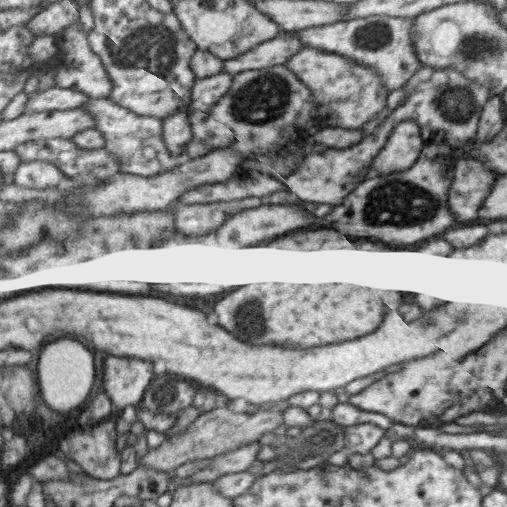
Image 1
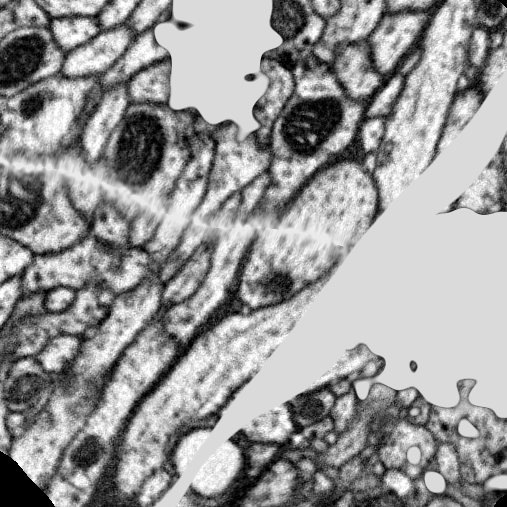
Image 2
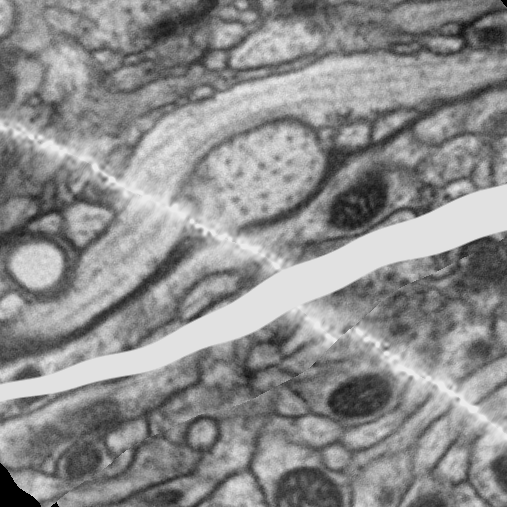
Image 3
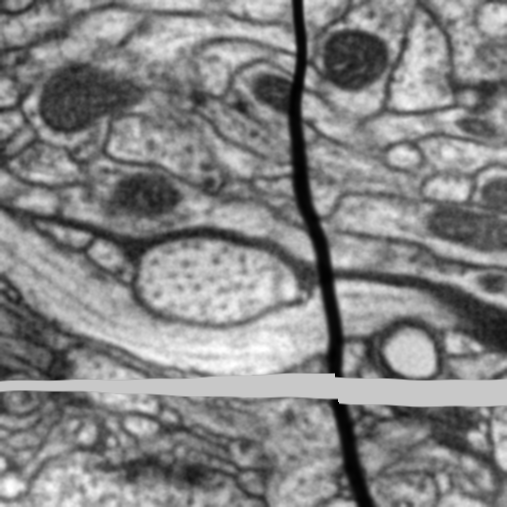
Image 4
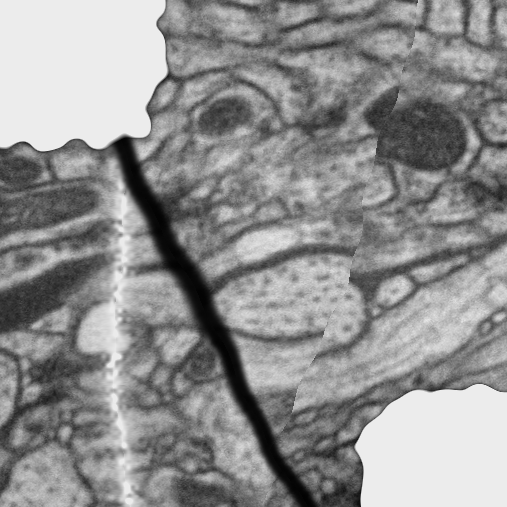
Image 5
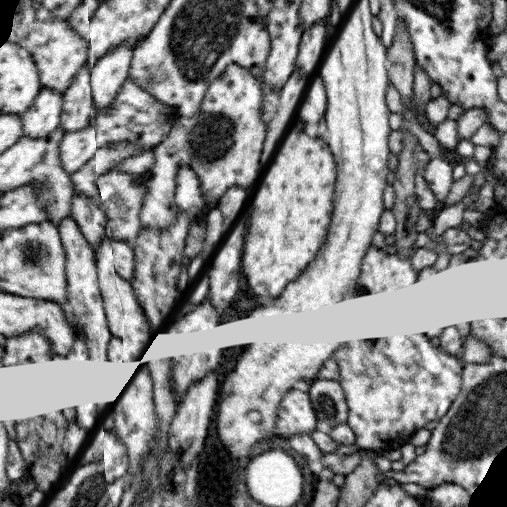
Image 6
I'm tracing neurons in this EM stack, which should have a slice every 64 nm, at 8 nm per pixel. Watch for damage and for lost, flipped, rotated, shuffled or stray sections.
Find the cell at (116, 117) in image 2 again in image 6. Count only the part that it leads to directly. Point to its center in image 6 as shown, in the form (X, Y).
(92, 222)

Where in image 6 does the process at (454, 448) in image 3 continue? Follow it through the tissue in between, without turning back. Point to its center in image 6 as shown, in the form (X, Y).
(2, 134)

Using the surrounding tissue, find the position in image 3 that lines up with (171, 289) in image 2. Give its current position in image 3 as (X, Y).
(197, 308)

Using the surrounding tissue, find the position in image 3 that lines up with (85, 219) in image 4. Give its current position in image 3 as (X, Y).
(386, 150)

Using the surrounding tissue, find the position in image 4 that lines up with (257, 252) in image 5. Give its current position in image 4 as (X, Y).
(252, 227)

